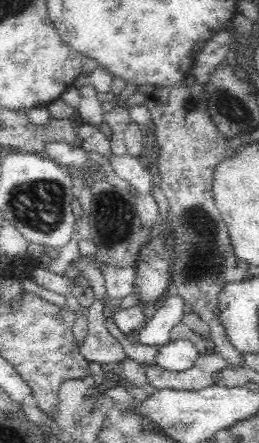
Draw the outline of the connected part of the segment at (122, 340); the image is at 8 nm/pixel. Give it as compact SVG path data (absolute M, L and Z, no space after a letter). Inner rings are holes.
M104 310L103 318L106 330L120 343L127 357L136 360L139 364L154 366L155 357L163 345L144 345L138 341L130 341L129 337L125 336L114 323L113 315L108 316L106 313L107 310Z

